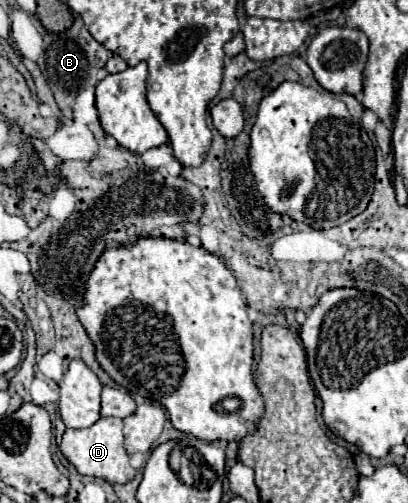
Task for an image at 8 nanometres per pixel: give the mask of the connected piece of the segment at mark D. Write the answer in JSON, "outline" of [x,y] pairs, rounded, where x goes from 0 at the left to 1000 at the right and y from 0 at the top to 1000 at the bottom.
{"outline":[[[250,829],[211,853],[162,853],[152,865],[147,897],[186,928],[196,944],[245,948],[265,960],[314,960],[328,948],[328,932],[304,893],[299,837],[284,829]]]}

